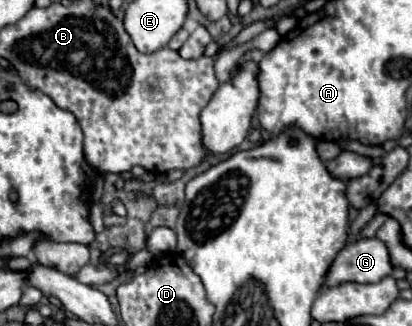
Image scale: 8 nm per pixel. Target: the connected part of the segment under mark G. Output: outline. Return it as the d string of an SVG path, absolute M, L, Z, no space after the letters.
M377 237L373 239L359 239L355 243L345 245L339 255L335 257L327 279L325 287L333 287L345 281L353 283L377 283L383 277L391 275L393 265L389 259L387 245L379 241Z

